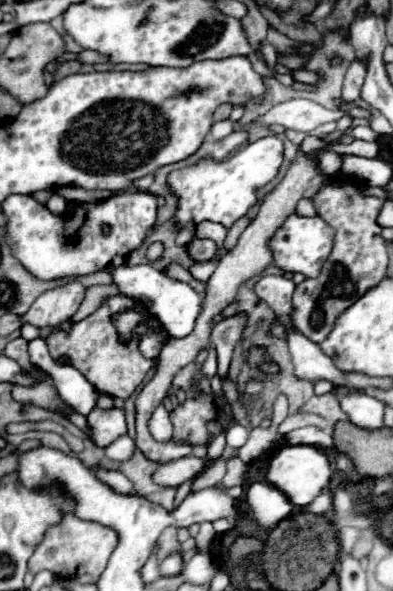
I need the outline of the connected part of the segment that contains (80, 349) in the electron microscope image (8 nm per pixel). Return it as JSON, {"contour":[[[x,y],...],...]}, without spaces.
{"contour":[[[116,294],[116,296],[110,296],[106,298],[100,308],[86,316],[82,322],[74,322],[70,326],[70,330],[58,330],[58,332],[50,332],[48,338],[46,338],[46,346],[50,350],[50,356],[52,354],[58,354],[58,356],[52,356],[54,360],[62,358],[62,356],[70,356],[70,364],[74,368],[78,368],[80,372],[86,372],[86,380],[100,392],[100,394],[108,394],[112,398],[122,398],[126,400],[128,396],[132,396],[136,392],[136,388],[142,384],[142,380],[146,378],[148,370],[150,368],[156,368],[158,360],[146,360],[142,358],[142,354],[138,352],[138,342],[140,338],[146,334],[146,332],[154,332],[162,338],[168,338],[166,330],[162,328],[162,324],[148,316],[146,322],[140,322],[134,330],[132,330],[132,338],[130,340],[122,340],[122,336],[118,334],[118,330],[114,328],[114,316],[116,314],[122,314],[122,312],[128,312],[128,310],[134,310],[142,316],[148,316],[146,308],[142,308],[142,304],[138,304],[136,300],[132,300],[130,296],[124,296],[124,294]]]}

